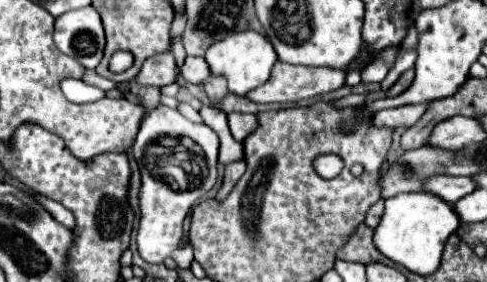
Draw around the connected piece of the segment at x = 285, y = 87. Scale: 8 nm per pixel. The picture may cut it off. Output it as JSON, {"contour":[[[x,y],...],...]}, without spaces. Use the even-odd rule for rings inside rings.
{"contour":[[[277,62],[273,66],[271,78],[263,86],[247,92],[247,98],[253,102],[299,102],[303,98],[337,90],[343,86],[343,82],[343,70],[291,66]]]}

